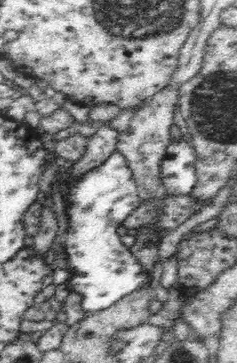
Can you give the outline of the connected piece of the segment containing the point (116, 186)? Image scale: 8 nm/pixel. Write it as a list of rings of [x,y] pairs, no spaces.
[[[118,151],[75,181],[66,179],[68,166],[62,170],[64,175],[60,183],[65,188],[63,199],[67,203],[69,219],[62,251],[65,251],[70,265],[67,270],[70,290],[81,296],[81,308],[86,313],[105,310],[151,282],[151,274],[137,263],[136,256],[121,243],[121,236],[117,234],[117,228],[142,201],[131,168]]]

